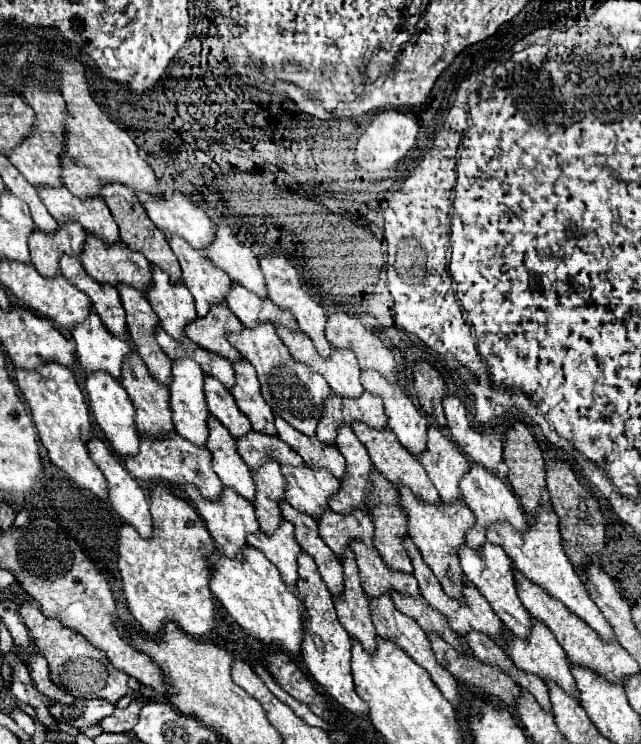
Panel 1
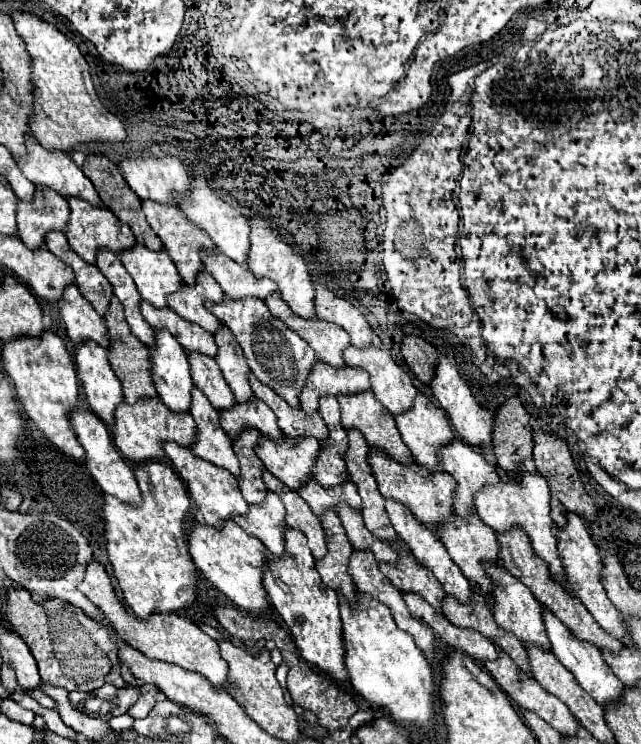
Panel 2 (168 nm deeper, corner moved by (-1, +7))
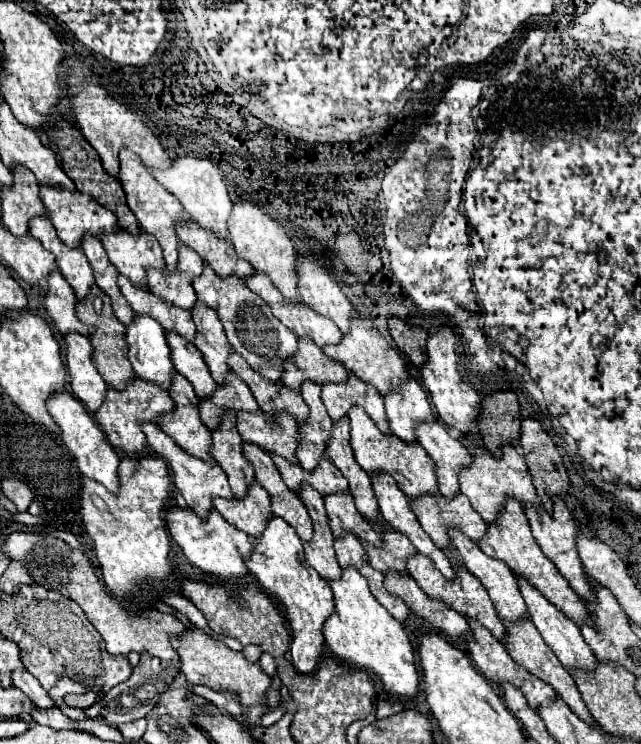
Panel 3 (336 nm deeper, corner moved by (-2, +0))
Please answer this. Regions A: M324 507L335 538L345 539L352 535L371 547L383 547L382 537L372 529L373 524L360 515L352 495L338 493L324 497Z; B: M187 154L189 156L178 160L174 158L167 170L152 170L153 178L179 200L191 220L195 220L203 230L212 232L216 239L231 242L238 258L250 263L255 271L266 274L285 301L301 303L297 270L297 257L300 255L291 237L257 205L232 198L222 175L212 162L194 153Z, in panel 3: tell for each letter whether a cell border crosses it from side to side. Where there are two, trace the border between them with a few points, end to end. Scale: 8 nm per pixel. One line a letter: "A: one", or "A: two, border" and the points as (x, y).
A: one
B: two, border (234, 199), (232, 201), (231, 214), (227, 219), (229, 239), (231, 241)

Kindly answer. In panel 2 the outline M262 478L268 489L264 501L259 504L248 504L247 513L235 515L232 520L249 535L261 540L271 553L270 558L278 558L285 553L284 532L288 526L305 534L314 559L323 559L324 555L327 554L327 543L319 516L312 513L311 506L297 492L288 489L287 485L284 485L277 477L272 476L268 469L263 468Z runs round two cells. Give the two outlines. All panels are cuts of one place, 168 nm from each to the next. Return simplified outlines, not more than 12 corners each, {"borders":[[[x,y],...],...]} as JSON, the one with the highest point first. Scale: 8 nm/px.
{"borders":[[[263,468],[266,488],[283,502],[286,526],[303,532],[314,559],[327,543],[319,516]],[[273,491],[232,520],[262,541],[285,553],[285,507]]]}

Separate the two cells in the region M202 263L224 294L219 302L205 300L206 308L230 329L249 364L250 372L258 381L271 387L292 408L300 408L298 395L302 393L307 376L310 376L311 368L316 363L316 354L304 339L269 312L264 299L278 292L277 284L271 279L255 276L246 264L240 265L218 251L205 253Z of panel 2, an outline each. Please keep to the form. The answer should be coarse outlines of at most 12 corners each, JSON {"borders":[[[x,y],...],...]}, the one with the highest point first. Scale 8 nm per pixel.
{"borders":[[[218,251],[202,263],[223,294],[264,300],[274,281],[255,276]],[[259,297],[204,304],[258,381],[300,408],[315,350]]]}

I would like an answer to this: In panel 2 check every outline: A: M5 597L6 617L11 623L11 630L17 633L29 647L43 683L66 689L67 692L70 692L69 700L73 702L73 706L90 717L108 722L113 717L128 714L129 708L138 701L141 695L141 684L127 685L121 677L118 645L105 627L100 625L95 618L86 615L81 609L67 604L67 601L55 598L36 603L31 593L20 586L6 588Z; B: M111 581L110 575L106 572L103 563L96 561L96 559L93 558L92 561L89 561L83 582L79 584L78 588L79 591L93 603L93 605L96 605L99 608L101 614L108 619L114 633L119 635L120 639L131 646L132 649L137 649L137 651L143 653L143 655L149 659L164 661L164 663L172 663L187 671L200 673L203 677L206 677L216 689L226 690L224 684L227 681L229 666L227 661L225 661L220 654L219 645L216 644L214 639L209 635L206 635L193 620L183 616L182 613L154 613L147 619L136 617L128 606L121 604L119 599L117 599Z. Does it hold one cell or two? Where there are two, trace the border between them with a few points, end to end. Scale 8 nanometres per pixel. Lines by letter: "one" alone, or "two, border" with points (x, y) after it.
A: two, border (125, 684), (117, 686), (112, 683), (104, 683), (90, 692), (70, 692)
B: one

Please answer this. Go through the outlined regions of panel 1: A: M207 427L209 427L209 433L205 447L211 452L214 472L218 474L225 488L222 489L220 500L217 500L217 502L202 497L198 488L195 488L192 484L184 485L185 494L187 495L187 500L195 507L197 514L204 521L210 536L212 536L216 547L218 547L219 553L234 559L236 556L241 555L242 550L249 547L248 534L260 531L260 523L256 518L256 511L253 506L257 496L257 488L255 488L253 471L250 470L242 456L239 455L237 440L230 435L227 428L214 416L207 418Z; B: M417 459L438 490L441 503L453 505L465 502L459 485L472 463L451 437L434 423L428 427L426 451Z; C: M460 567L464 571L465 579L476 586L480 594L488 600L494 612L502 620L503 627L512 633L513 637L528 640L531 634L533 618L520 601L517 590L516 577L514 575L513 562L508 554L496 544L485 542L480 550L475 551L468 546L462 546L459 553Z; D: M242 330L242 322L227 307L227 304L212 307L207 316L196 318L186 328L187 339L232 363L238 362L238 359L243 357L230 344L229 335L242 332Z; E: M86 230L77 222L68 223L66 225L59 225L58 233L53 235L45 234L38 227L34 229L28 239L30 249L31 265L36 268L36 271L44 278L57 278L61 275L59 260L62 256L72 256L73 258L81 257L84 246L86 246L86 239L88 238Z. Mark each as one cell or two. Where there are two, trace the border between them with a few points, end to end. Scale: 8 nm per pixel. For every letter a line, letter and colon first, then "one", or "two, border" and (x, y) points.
A: two, border (225, 488), (233, 489), (252, 503)
B: one
C: one
D: one
E: one

